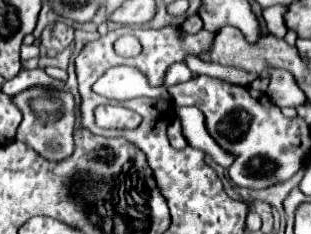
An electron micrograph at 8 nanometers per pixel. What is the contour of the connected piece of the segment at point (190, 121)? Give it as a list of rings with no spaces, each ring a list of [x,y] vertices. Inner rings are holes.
[[[180,108],[178,116],[182,120],[182,132],[192,148],[202,150],[222,168],[228,168],[228,164],[232,164],[230,156],[224,150],[220,150],[220,146],[214,144],[214,140],[206,134],[208,130],[204,126],[204,116],[200,114],[198,108]]]

